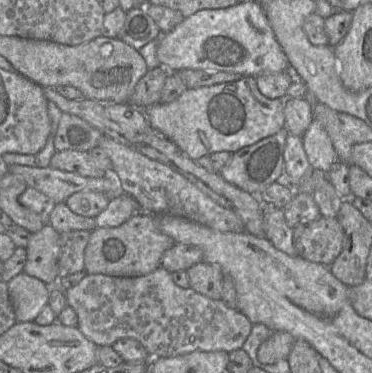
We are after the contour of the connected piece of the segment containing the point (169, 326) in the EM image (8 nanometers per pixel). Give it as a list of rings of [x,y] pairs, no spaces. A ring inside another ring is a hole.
[[[161,266],[145,276],[138,277],[112,277],[105,274],[86,274],[77,285],[65,291],[65,297],[67,305],[70,306],[77,314],[77,327],[85,337],[94,342],[98,347],[111,346],[122,338],[133,338],[138,340],[146,348],[150,357],[172,357],[193,351],[225,351],[230,353],[242,348],[253,326],[250,320],[243,313],[241,313],[238,309],[228,307],[221,299],[213,300],[196,292],[190,287],[179,287],[172,280],[171,273]]]

